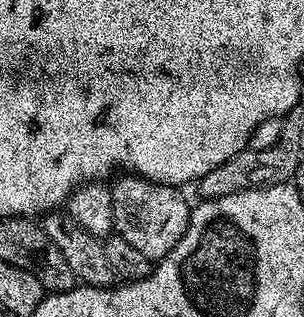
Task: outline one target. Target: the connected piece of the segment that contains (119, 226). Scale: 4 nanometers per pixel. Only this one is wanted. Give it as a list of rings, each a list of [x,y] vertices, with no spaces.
[[[123,175],[116,185],[110,186],[113,199],[113,221],[115,233],[129,247],[137,247],[153,263],[169,255],[173,247],[185,235],[187,224],[191,222],[192,206],[183,198],[184,190],[174,185],[162,185],[138,175]]]

